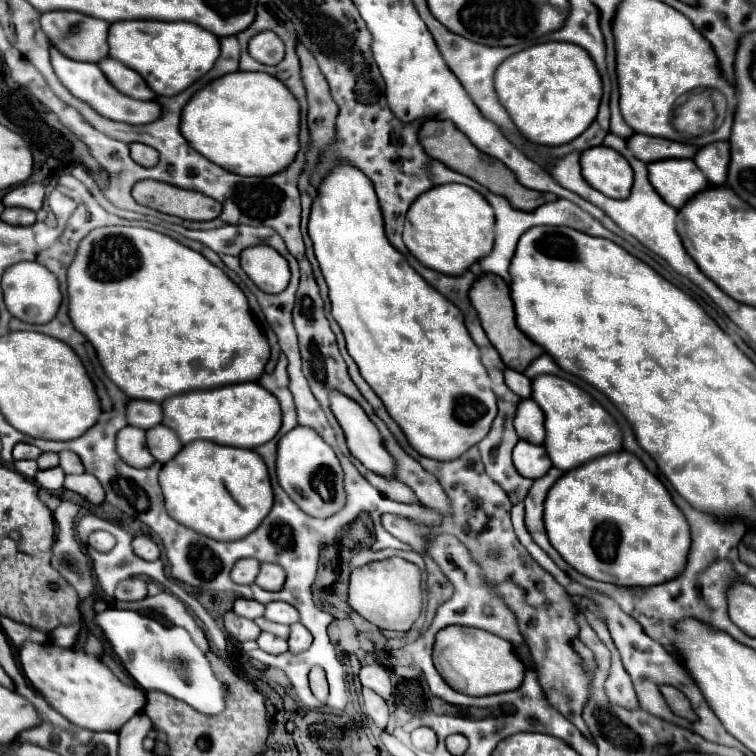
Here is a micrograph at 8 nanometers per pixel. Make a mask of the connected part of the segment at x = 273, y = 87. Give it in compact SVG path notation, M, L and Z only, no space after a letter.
M232 72L202 88L182 110L182 136L210 162L240 176L274 176L294 162L300 142L300 104L274 76Z

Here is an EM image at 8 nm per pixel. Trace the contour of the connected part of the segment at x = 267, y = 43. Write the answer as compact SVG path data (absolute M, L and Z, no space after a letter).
M262 32L250 40L248 52L262 64L268 64L268 62L278 64L284 58L284 42L272 32Z

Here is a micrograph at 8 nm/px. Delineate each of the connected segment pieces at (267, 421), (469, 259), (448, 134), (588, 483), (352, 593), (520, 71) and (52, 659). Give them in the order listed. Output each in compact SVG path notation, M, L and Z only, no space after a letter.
M242 382L216 390L194 390L178 394L164 400L162 408L162 424L172 428L184 444L190 444L194 440L210 440L224 446L256 448L270 442L282 426L282 412L278 400L258 382Z
M434 186L410 206L404 226L404 244L428 268L442 274L462 276L474 262L490 254L494 246L494 220L494 208L470 186Z
M428 120L428 122L424 122L424 124L422 124L422 130L420 130L420 142L422 142L424 150L426 150L432 158L444 162L448 168L452 168L452 170L456 170L456 172L460 172L460 174L470 176L472 180L476 180L476 182L480 182L482 186L486 186L490 192L494 192L494 194L498 194L498 196L504 196L504 198L506 198L514 208L518 208L518 210L532 212L532 210L536 210L536 208L542 206L542 204L548 204L548 202L558 200L556 194L538 192L538 190L532 190L532 188L522 186L522 184L516 180L516 176L514 176L512 170L508 170L500 160L496 160L496 158L484 154L482 150L478 150L478 148L466 138L466 134L462 134L456 126L454 126L454 132L452 132L452 122L448 122L448 120Z
M620 450L566 472L548 492L544 524L550 544L580 574L616 586L656 586L684 572L690 524L666 486L636 458Z
M388 558L358 568L350 576L348 604L378 628L408 632L422 612L422 574L420 568L402 558Z
M570 42L534 44L510 58L496 70L496 94L508 110L520 134L540 146L562 146L582 134L598 114L602 78L590 54Z
M24 642L18 660L32 688L36 688L52 708L58 712L60 708L60 714L66 719L90 731L118 732L146 704L144 690L124 684L98 656L56 644Z

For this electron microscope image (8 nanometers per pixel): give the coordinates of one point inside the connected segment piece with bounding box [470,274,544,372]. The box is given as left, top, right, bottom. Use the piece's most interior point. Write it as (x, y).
(490, 295)

